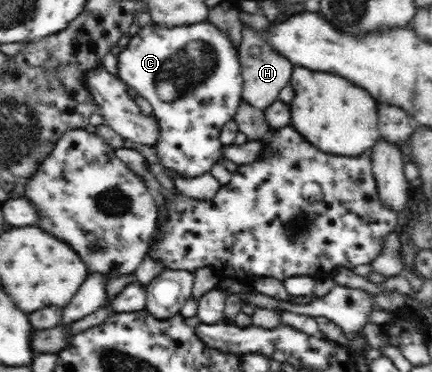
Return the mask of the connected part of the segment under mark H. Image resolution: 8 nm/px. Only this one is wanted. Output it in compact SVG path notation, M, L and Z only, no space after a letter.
M247 24L243 26L243 40L239 42L237 51L243 77L242 100L264 112L279 98L281 90L290 83L293 64L287 58L283 58L277 50L269 50L269 44L261 42L257 34L249 34Z

